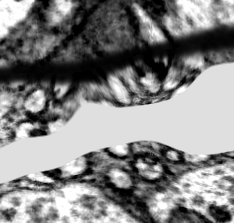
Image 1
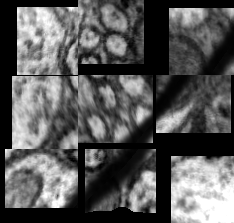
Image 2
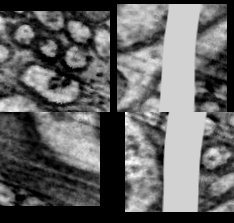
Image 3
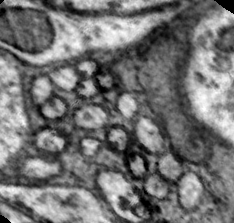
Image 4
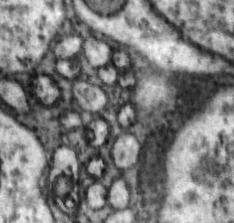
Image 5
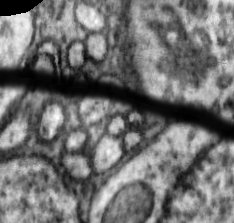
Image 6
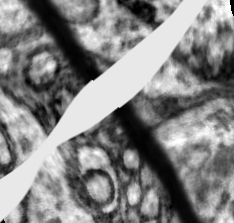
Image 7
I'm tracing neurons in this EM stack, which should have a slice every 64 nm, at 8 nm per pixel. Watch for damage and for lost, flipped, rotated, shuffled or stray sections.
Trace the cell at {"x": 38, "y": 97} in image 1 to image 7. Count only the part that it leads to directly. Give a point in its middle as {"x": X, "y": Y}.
{"x": 133, "y": 195}

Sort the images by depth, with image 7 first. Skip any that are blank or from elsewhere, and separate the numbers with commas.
7, 6, 5, 4, 3, 2, 1

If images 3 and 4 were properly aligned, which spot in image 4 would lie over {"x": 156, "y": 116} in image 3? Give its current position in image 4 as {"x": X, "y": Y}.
{"x": 46, "y": 93}

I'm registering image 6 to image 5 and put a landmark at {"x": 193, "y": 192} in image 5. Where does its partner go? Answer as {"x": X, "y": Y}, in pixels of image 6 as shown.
{"x": 174, "y": 41}

